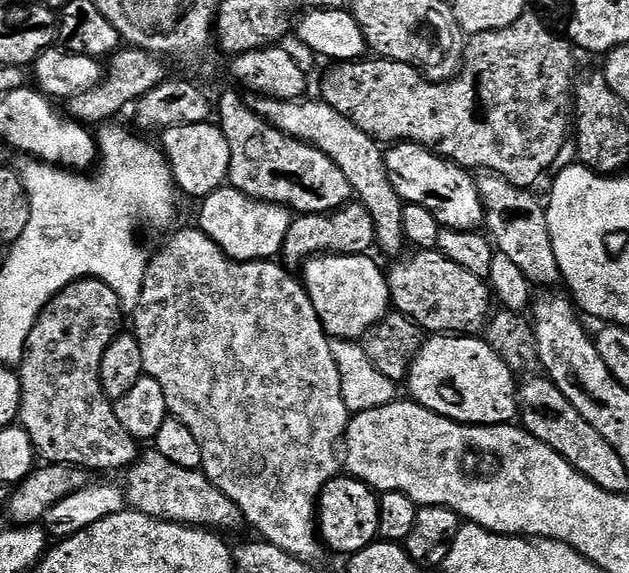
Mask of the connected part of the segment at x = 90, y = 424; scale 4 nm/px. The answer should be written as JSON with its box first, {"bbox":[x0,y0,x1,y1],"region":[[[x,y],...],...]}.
{"bbox":[19,278,139,471],"region":[[[82,278],[79,282],[72,282],[66,290],[61,290],[57,296],[49,301],[45,311],[38,318],[35,328],[31,328],[31,336],[25,345],[25,360],[20,363],[19,373],[21,376],[21,412],[19,415],[20,425],[31,436],[33,441],[33,449],[38,455],[45,457],[44,461],[49,464],[60,464],[62,466],[75,466],[84,468],[86,471],[92,470],[120,470],[133,465],[139,457],[138,439],[131,436],[131,432],[127,432],[127,428],[123,428],[123,424],[119,424],[119,416],[117,415],[114,403],[105,395],[105,389],[101,383],[101,365],[103,364],[103,354],[107,352],[109,345],[122,333],[121,314],[123,315],[123,303],[119,296],[115,293],[107,283],[99,278]]]}

